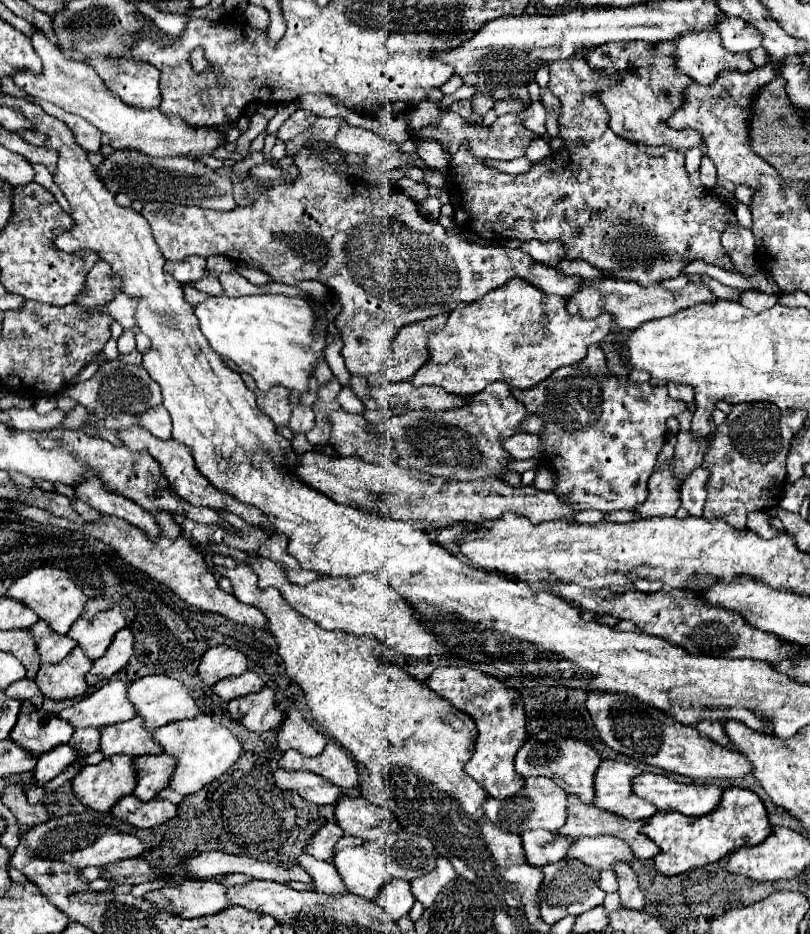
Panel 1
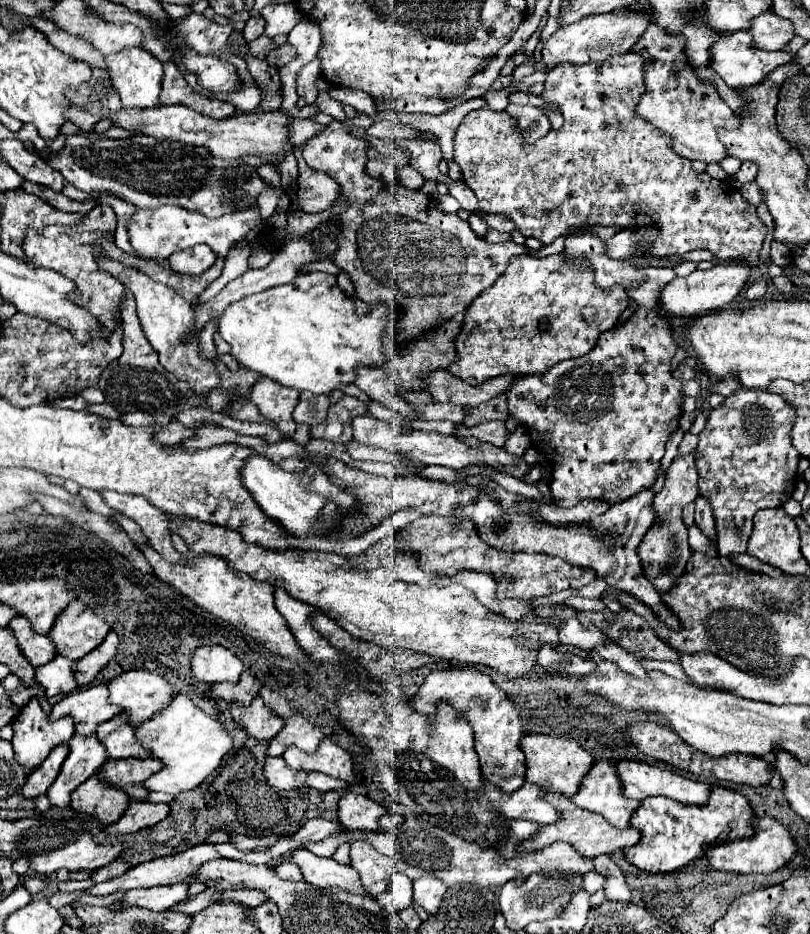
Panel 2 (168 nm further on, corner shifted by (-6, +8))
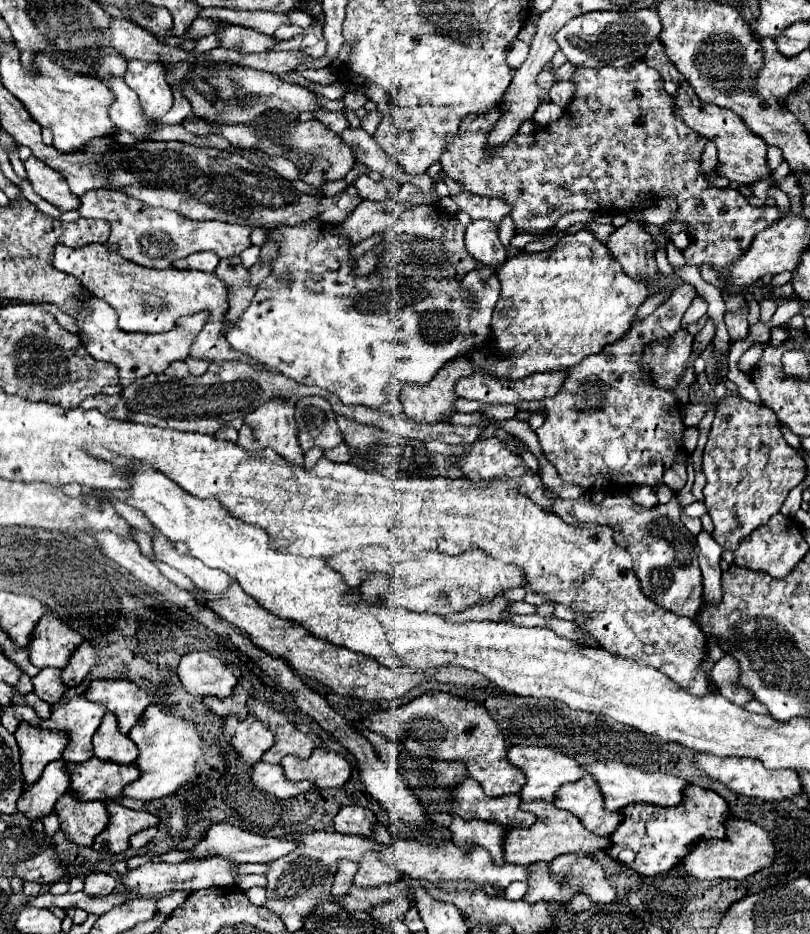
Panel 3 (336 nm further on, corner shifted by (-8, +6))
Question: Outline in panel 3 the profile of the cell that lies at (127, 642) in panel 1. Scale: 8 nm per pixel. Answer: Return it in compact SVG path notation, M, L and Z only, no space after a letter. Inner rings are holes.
M84 642L68 662L66 670L62 670L62 680L66 686L78 686L90 670L96 666L96 646L92 642Z

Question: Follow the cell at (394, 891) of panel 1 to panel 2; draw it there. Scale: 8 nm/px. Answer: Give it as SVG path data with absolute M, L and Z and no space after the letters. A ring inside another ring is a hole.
M402 872L394 874L388 888L376 896L376 902L388 912L402 912L412 904L412 880Z

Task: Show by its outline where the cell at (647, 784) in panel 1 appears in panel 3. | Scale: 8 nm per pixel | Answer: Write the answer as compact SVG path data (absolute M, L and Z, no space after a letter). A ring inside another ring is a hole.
M594 762L584 766L586 772L596 776L596 782L600 784L600 790L604 792L604 802L608 810L622 810L628 804L634 802L646 802L646 804L656 804L656 806L678 806L684 798L684 788L690 784L678 776L662 774L662 772L642 772L638 768L626 766L622 762Z

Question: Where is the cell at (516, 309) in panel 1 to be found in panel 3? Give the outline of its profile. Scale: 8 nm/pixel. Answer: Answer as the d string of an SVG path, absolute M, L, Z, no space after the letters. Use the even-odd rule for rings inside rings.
M588 230L566 234L554 248L508 258L502 268L496 268L502 290L500 300L492 312L492 334L488 348L474 350L468 360L476 370L482 370L494 378L520 380L532 372L566 370L582 362L584 356L600 352L606 344L616 342L634 322L636 308L648 298L644 282L636 282L626 276L618 262L610 258L606 246L596 240Z

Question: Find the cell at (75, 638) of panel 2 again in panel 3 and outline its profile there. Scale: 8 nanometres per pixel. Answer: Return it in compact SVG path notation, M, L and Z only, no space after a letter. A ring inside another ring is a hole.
M48 612L36 626L36 640L32 640L32 644L28 646L32 664L36 664L38 668L64 668L82 642L86 642L86 638L78 630L74 630L58 614L50 616Z

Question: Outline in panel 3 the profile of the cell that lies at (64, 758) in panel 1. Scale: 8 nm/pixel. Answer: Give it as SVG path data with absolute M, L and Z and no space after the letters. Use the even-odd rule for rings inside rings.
M64 758L48 764L40 780L28 786L28 790L20 796L18 810L28 818L42 818L44 814L52 812L56 800L70 788L70 774L66 764L68 762Z

